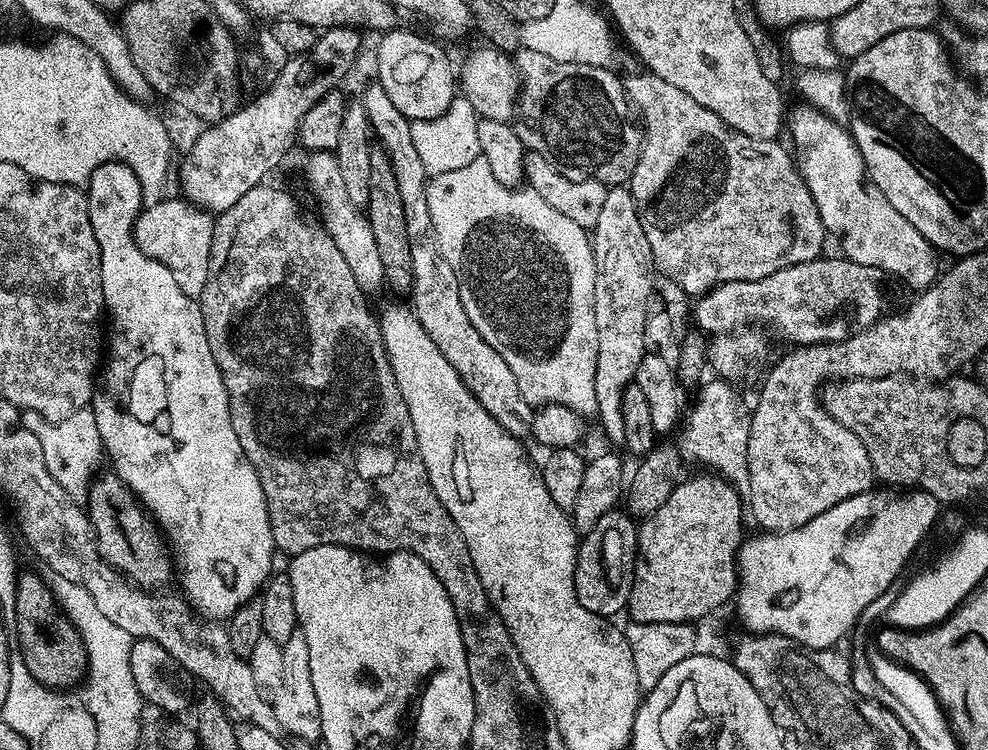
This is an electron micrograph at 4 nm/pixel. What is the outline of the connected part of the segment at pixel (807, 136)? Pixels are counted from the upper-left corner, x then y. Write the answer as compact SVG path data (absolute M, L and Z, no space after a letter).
M800 102L793 112L791 109L787 113L786 132L796 143L800 175L818 206L825 233L833 232L840 239L839 251L862 266L905 280L915 290L932 285L938 275L937 249L866 178L864 159L852 141L851 131L839 119L824 115L812 104Z

